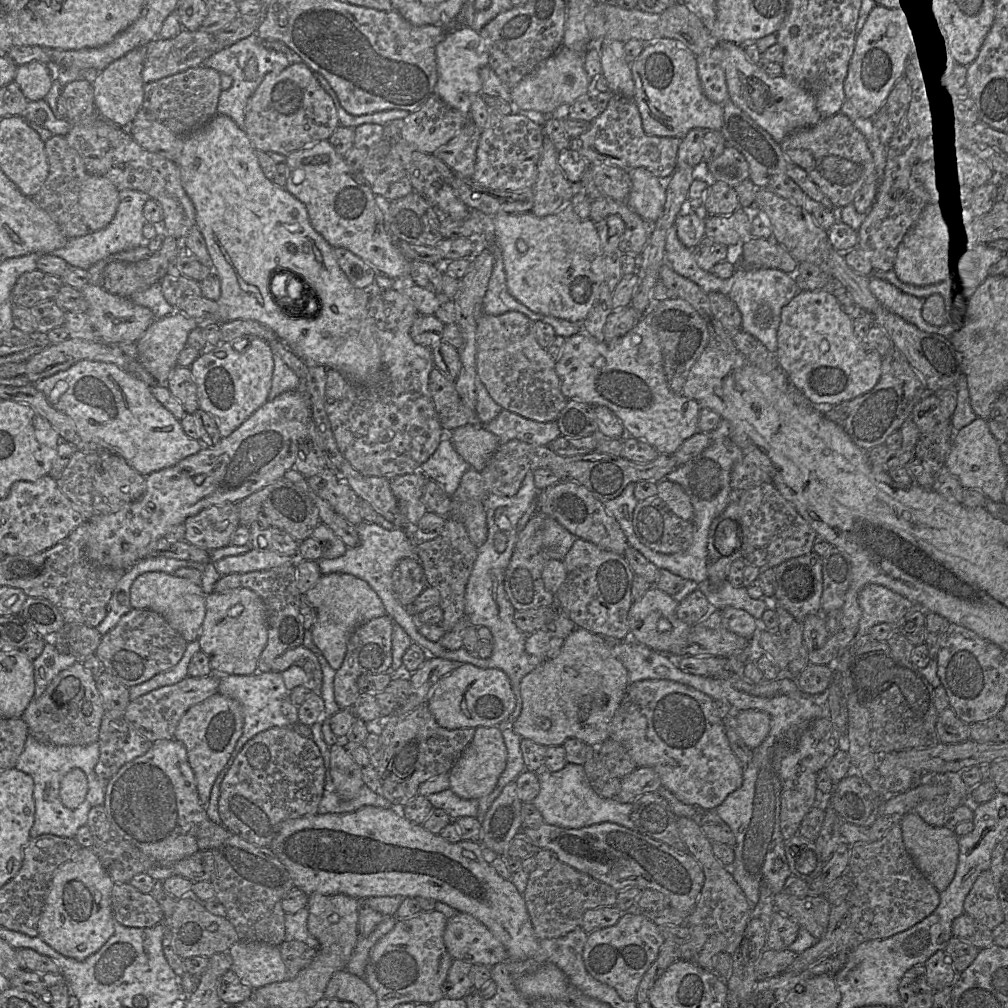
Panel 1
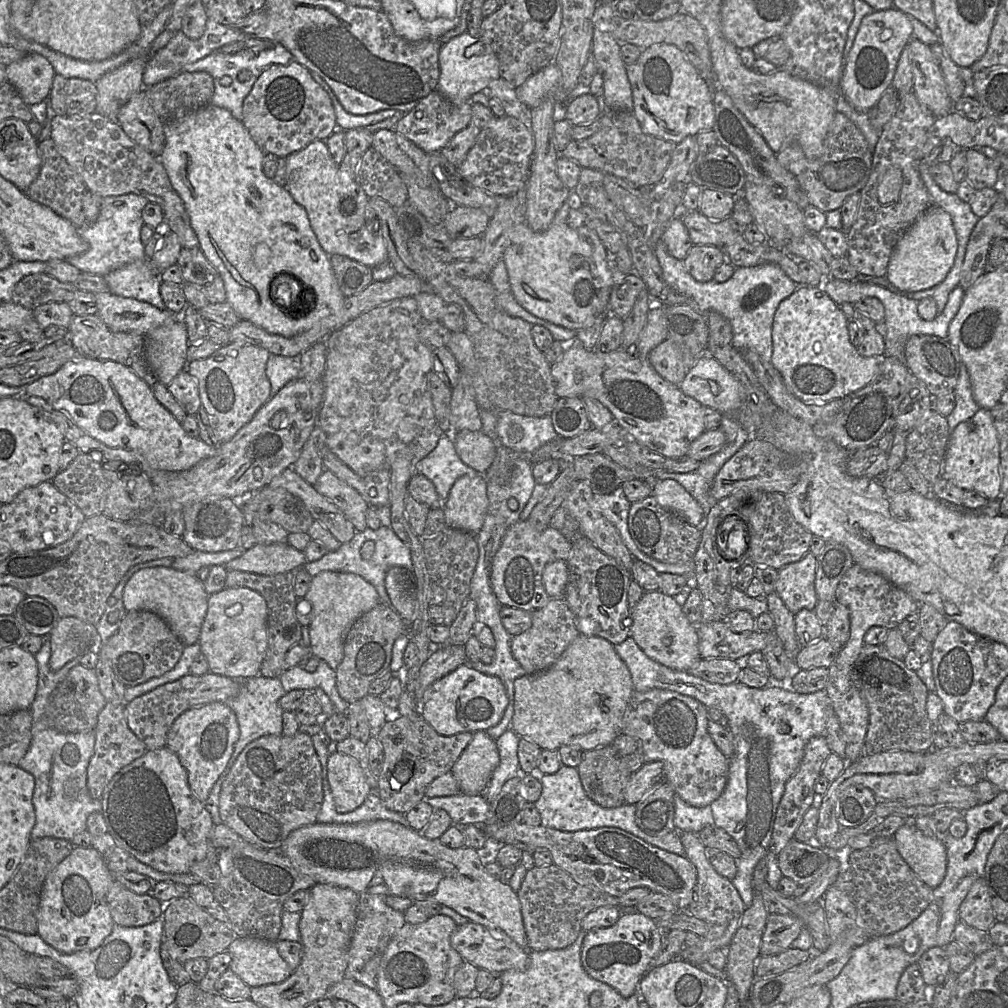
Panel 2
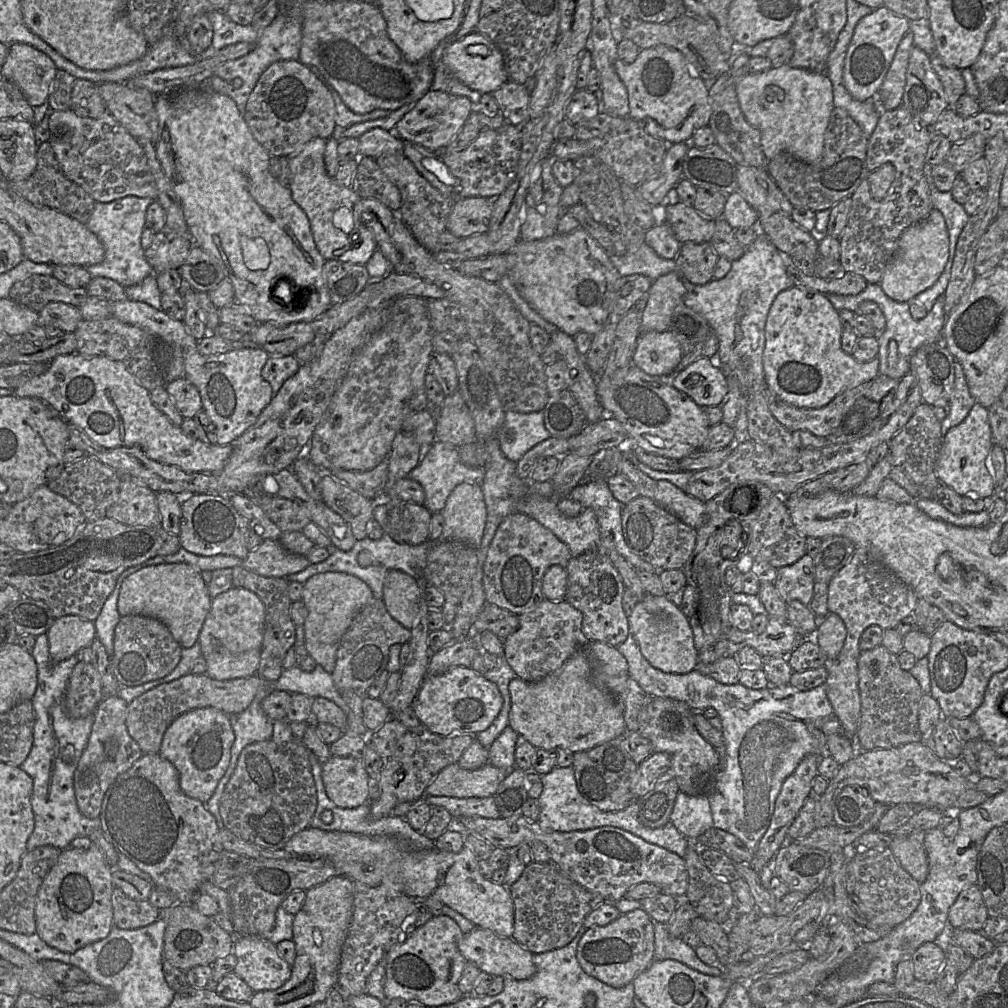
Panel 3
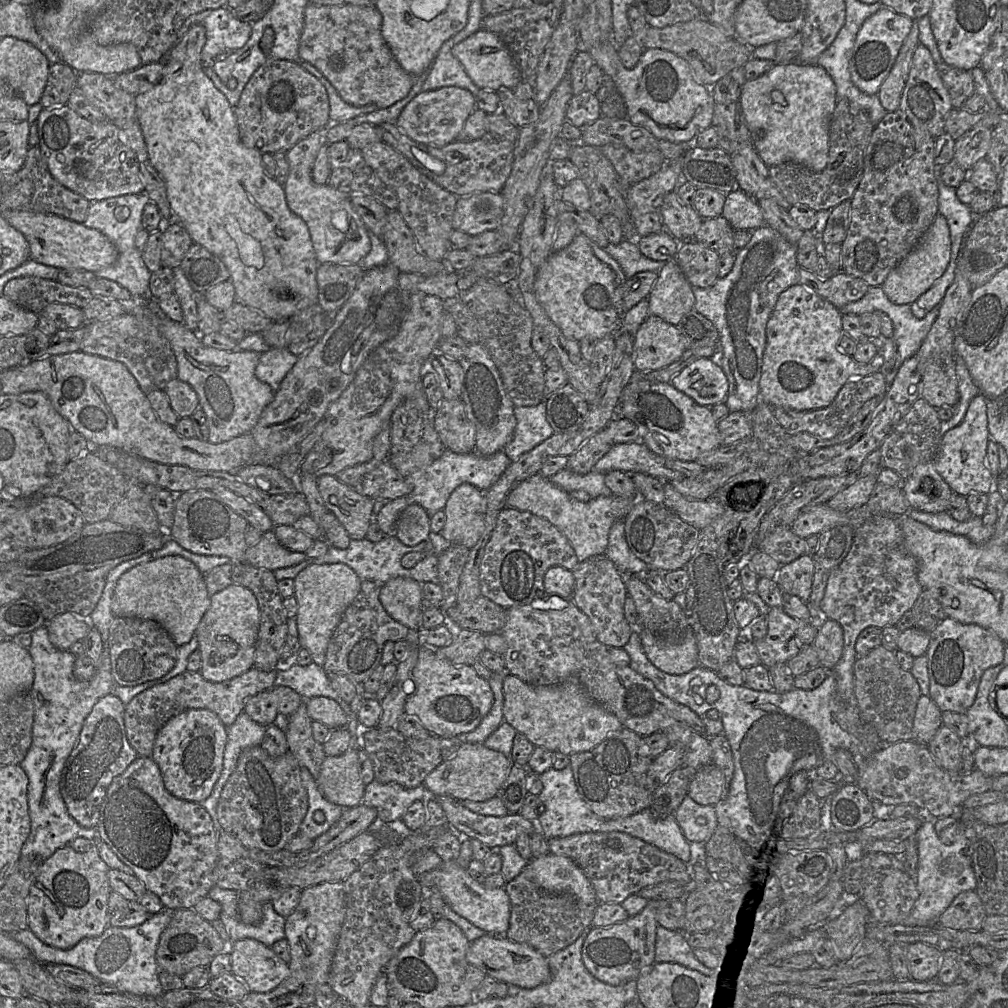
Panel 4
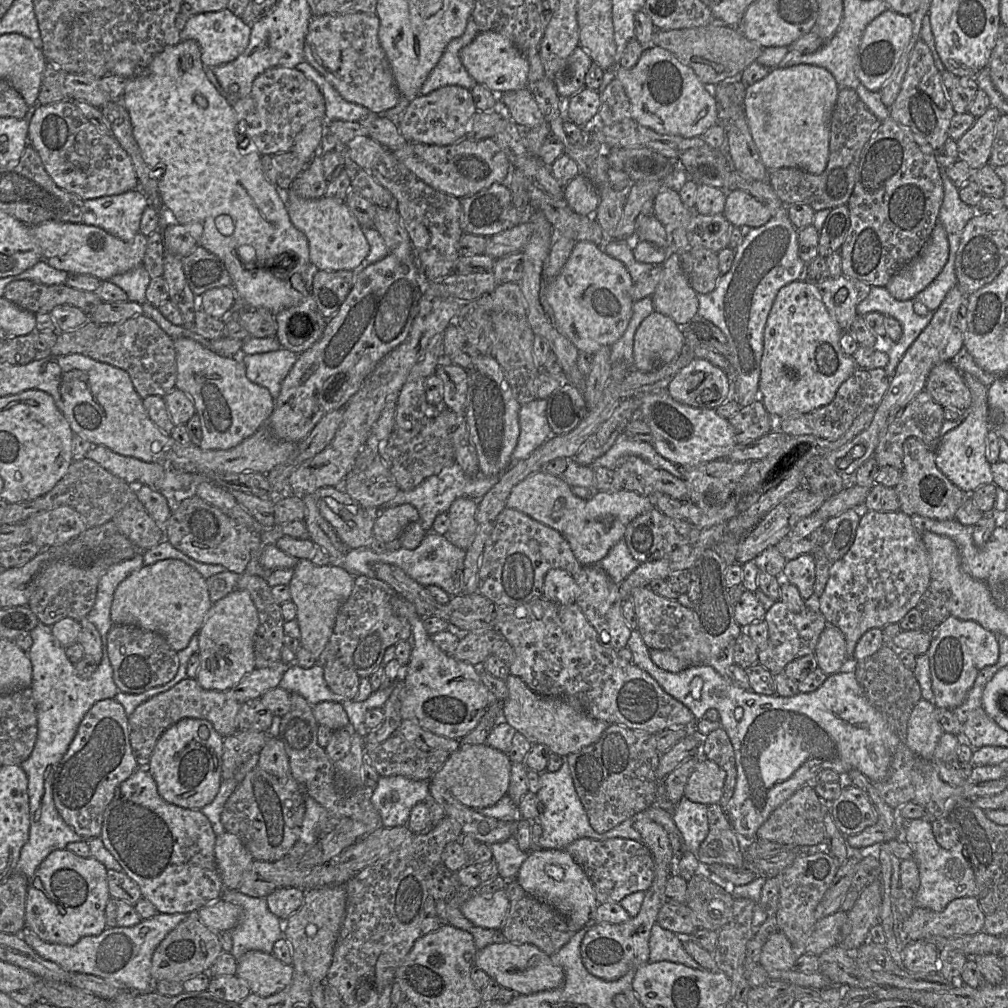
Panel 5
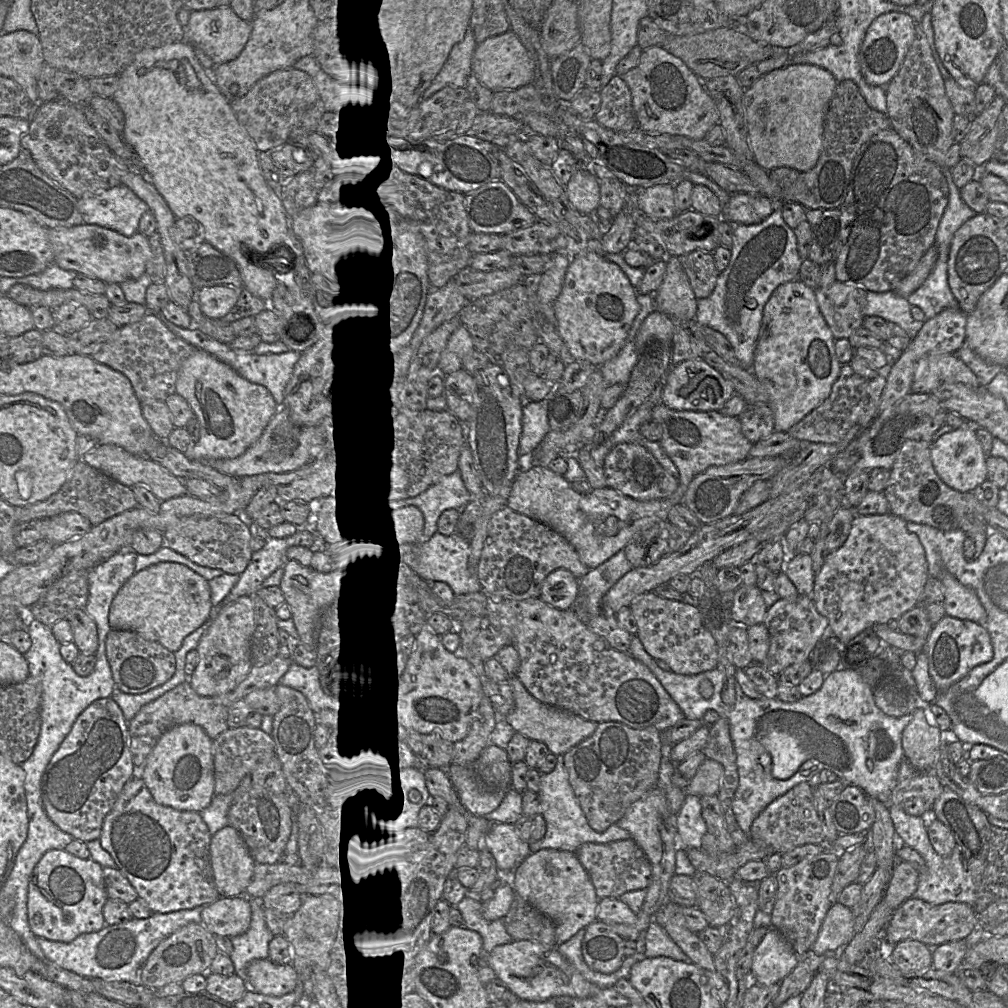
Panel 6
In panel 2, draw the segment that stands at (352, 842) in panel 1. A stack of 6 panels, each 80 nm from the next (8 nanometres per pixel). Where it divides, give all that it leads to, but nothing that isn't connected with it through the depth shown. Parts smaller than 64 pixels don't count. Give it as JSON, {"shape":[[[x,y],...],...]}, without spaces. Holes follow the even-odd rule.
{"shape":[[[374,820],[355,824],[315,822],[291,832],[280,851],[292,861],[297,870],[312,877],[316,884],[350,888],[357,893],[395,895],[412,902],[417,901],[417,898],[436,901],[469,921],[503,932],[527,949],[527,936],[517,892],[508,883],[490,875],[478,857],[477,850],[469,846],[450,848],[411,827],[390,820]]]}

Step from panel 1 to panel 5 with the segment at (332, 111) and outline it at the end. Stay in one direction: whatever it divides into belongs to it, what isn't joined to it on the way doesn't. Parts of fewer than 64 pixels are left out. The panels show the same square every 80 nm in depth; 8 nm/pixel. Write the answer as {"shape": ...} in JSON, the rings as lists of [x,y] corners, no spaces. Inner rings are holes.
{"shape":[[[273,67],[258,75],[250,93],[232,106],[236,114],[239,147],[246,149],[253,141],[261,155],[274,155],[291,151],[295,137],[301,129],[314,119],[325,118],[325,99],[318,86],[296,68]]]}

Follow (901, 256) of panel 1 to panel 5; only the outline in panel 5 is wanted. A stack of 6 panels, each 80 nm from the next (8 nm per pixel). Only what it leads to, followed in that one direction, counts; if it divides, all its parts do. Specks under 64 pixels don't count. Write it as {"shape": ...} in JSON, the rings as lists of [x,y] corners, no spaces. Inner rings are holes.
{"shape":[[[938,222],[918,256],[894,274],[885,288],[896,300],[915,299],[939,275],[948,257],[947,232]]]}

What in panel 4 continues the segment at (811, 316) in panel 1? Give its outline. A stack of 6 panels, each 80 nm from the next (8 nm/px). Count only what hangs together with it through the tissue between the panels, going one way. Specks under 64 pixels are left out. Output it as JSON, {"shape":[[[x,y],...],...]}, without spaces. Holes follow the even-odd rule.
{"shape":[[[799,283],[784,290],[779,295],[766,324],[766,346],[759,382],[761,400],[769,406],[783,406],[797,411],[823,408],[833,402],[839,390],[849,379],[880,371],[884,364],[882,355],[877,353],[869,363],[860,363],[852,355],[842,352],[839,346],[842,333],[841,312],[829,301]]]}

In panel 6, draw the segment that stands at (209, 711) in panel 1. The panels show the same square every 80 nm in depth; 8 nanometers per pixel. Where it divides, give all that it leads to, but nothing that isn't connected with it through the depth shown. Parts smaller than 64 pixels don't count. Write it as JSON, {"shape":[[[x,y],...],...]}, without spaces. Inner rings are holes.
{"shape":[[[200,726],[172,727],[159,738],[135,776],[142,778],[156,803],[178,811],[200,812],[215,795],[212,745],[213,740]]]}

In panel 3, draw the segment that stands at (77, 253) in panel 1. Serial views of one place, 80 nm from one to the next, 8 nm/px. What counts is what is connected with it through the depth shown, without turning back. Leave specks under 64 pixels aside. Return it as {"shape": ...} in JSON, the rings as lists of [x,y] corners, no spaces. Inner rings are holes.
{"shape":[[[126,196],[108,203],[95,203],[92,215],[85,225],[101,241],[105,257],[101,263],[85,267],[92,277],[112,279],[125,288],[140,283],[154,273],[140,244],[145,228],[146,210],[154,201],[151,198]]]}

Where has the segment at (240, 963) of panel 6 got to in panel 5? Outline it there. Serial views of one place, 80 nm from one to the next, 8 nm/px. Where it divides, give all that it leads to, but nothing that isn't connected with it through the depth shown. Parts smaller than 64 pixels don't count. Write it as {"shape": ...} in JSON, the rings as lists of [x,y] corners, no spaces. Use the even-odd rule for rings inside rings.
{"shape":[[[223,890],[220,899],[243,909],[240,922],[230,931],[233,957],[238,960],[250,950],[272,953],[275,942],[284,936],[284,921],[271,913],[266,898],[251,897],[237,890]]]}

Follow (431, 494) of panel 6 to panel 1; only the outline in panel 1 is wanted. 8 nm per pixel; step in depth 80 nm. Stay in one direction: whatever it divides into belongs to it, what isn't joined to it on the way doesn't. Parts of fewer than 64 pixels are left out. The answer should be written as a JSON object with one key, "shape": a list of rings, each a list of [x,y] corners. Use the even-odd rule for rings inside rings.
{"shape":[[[446,433],[434,453],[420,466],[419,471],[438,483],[451,497],[458,488],[462,475],[470,468],[456,452]]]}

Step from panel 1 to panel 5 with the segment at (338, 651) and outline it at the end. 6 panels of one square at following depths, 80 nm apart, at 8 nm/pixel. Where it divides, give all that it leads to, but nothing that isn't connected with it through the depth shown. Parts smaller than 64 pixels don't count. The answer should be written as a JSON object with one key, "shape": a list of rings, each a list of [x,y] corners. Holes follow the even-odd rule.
{"shape":[[[299,559],[288,584],[291,600],[296,608],[296,620],[300,629],[300,644],[318,661],[328,643],[338,610],[348,599],[354,586],[354,576],[336,565],[316,565],[309,559]]]}

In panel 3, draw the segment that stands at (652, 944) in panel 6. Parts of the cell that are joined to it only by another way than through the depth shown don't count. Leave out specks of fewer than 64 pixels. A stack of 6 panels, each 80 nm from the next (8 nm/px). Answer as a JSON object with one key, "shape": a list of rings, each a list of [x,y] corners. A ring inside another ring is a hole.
{"shape":[[[655,922],[654,932],[654,960],[672,959],[706,975],[719,977],[723,974],[718,968],[703,963],[696,955],[695,948],[686,944],[682,938],[670,936],[665,923]]]}

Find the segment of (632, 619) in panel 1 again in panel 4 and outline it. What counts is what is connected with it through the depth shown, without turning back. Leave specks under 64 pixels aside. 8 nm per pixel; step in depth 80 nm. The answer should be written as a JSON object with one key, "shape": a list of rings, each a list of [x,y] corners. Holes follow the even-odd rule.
{"shape":[[[634,626],[645,655],[659,670],[673,675],[687,673],[699,665],[696,640],[691,628],[680,641],[669,641],[648,629]]]}

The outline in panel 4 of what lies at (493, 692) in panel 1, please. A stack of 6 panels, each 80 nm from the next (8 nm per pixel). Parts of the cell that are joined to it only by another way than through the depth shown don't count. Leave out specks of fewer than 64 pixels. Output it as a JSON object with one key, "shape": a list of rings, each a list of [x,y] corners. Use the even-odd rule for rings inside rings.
{"shape":[[[418,647],[418,659],[413,669],[415,692],[405,703],[405,713],[414,715],[433,735],[454,737],[473,731],[489,712],[493,692],[489,682],[480,677],[473,665],[455,664],[438,655],[440,647]]]}

